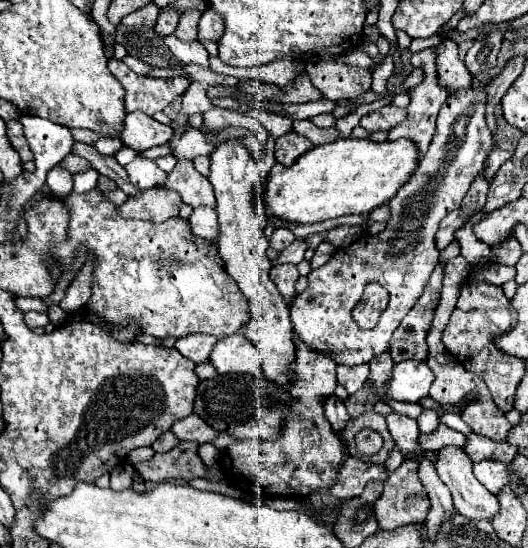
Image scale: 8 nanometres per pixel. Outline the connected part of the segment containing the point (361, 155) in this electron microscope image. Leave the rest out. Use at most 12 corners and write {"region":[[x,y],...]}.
{"region":[[345,138],[275,164],[267,210],[369,214],[419,166],[413,140]]}

